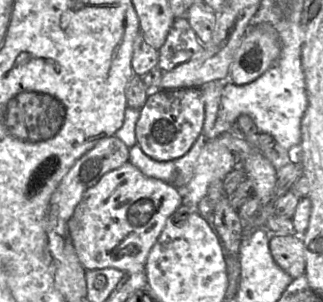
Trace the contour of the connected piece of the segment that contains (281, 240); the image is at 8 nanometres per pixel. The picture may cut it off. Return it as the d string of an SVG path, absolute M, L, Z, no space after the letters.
M271 235L269 250L276 264L292 279L305 274L304 245L298 235Z

